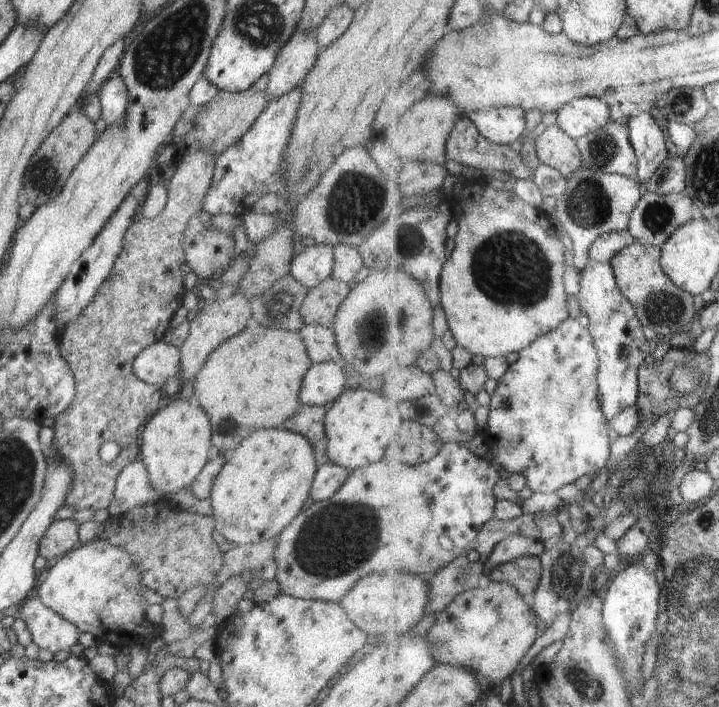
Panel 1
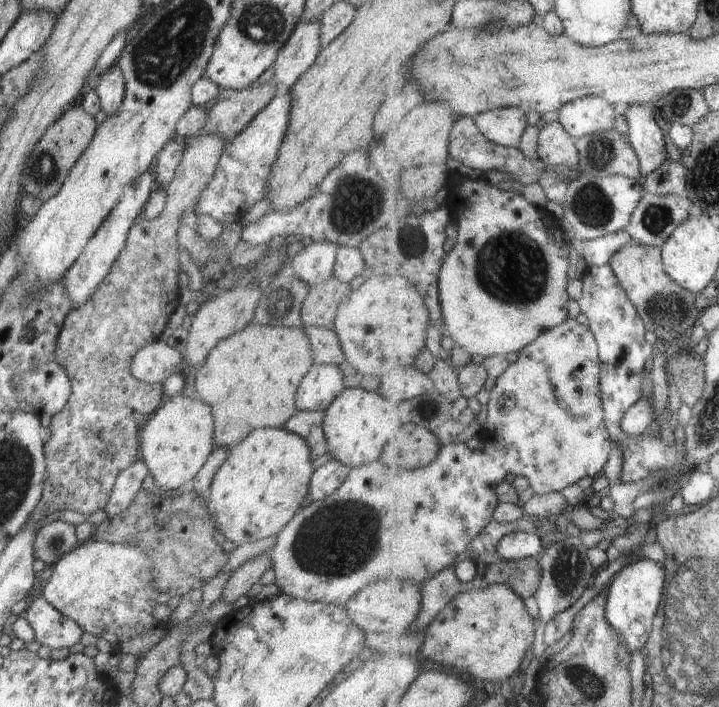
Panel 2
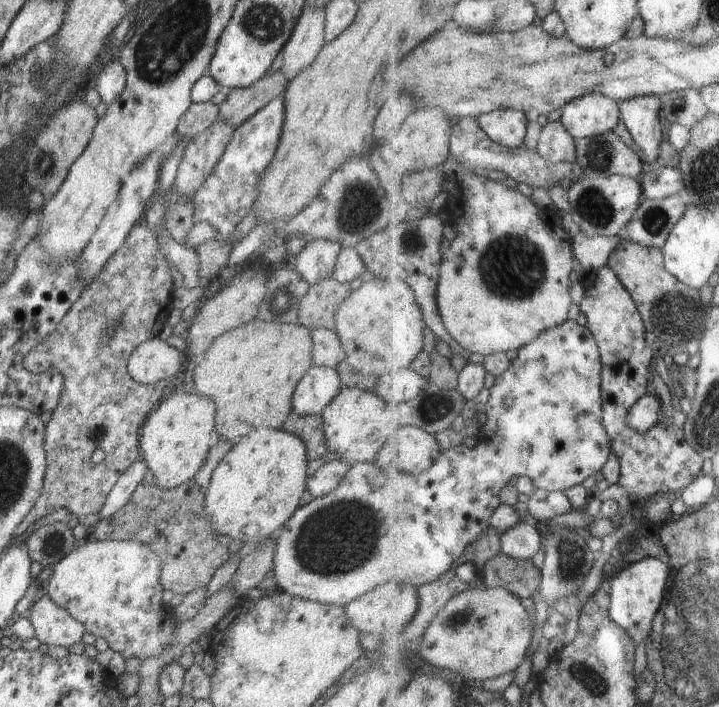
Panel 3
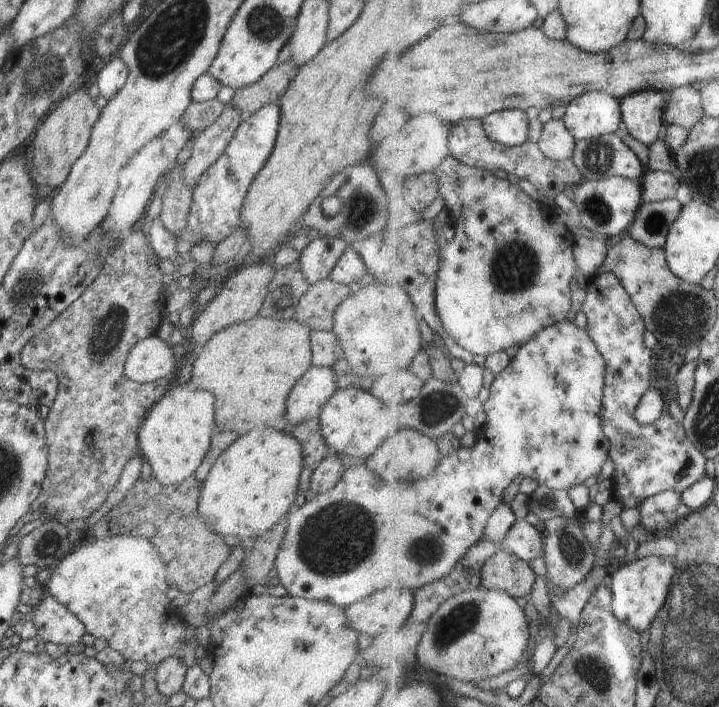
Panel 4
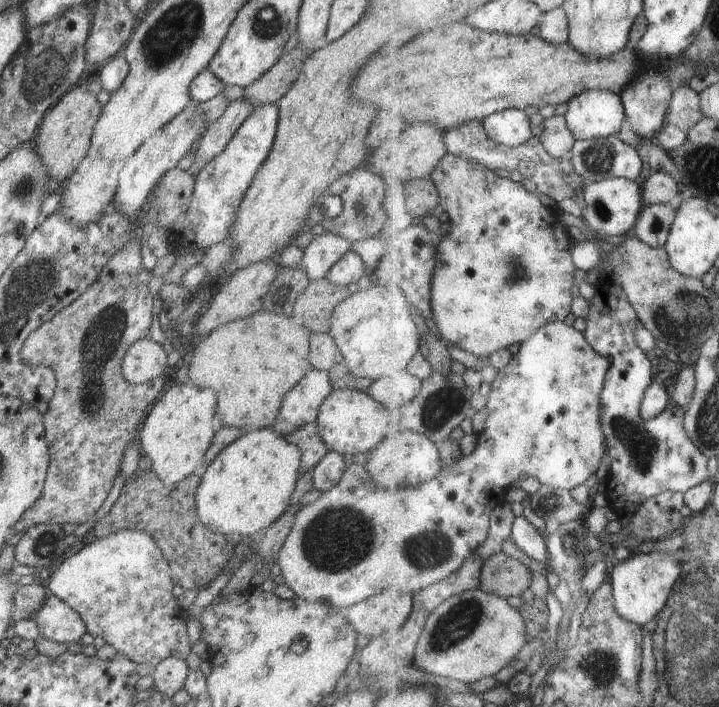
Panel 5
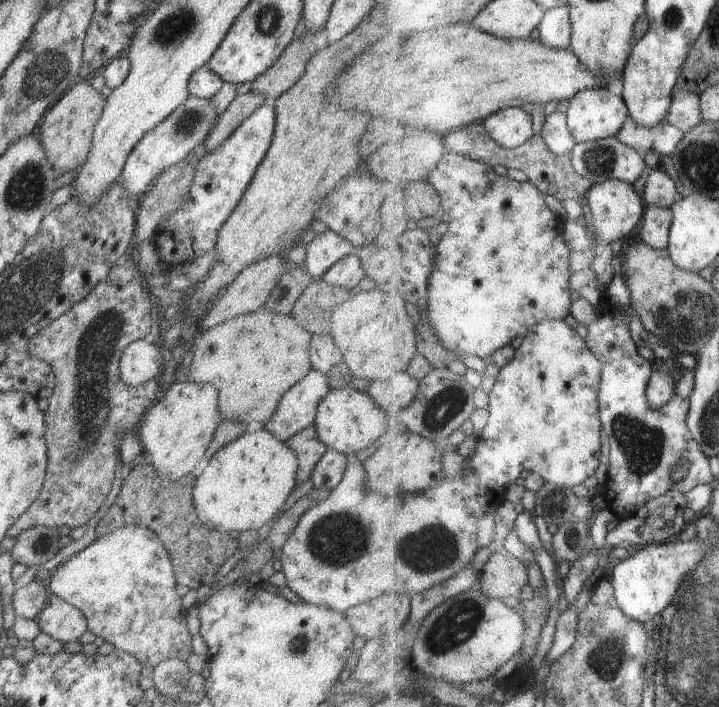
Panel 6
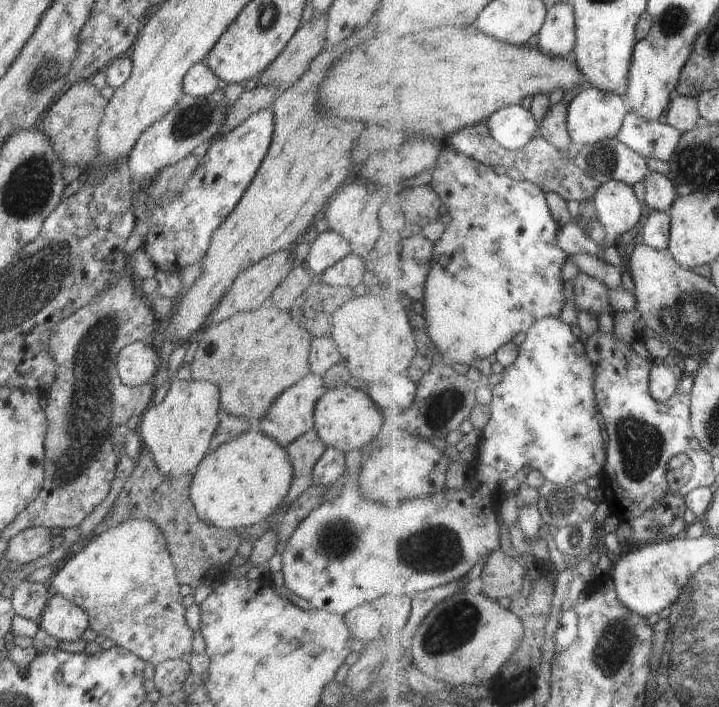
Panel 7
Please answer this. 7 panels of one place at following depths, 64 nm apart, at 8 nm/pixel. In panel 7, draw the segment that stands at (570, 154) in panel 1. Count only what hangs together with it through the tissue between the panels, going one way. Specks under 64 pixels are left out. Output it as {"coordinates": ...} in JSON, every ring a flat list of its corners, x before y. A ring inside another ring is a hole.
{"coordinates":[[563,101,555,104,541,122,540,135,552,142,558,150,575,144,569,129,569,105]]}

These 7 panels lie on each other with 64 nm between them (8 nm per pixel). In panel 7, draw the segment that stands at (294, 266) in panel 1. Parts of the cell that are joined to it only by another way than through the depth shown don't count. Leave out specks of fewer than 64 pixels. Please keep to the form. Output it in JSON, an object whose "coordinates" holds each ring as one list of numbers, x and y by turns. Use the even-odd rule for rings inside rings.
{"coordinates":[[332,229,319,233,311,243,309,255,303,263,316,277,353,252,350,243]]}

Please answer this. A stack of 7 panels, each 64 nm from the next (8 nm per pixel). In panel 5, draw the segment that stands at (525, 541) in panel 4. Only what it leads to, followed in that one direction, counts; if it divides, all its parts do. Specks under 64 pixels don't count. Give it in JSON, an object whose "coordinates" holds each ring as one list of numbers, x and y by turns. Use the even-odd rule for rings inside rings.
{"coordinates":[[521,515,516,519,511,538,520,546,524,554,528,554,530,558,543,564,547,572,550,570,550,550,547,538,544,538,540,530,526,520,525,516]]}

